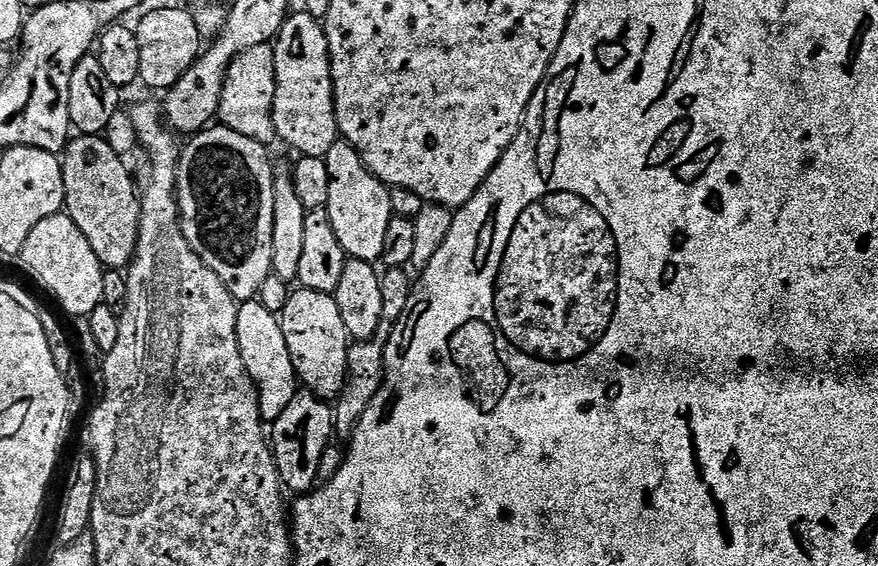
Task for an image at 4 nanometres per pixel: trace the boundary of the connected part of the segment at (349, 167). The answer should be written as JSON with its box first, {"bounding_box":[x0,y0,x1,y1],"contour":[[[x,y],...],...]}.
{"bounding_box":[323,138,394,264],"contour":[[[343,138],[330,146],[328,155],[323,159],[330,174],[330,198],[326,207],[330,222],[334,222],[334,234],[338,234],[338,242],[342,242],[345,257],[371,264],[383,261],[386,230],[394,215],[390,206],[389,185],[367,168],[354,146]]]}

